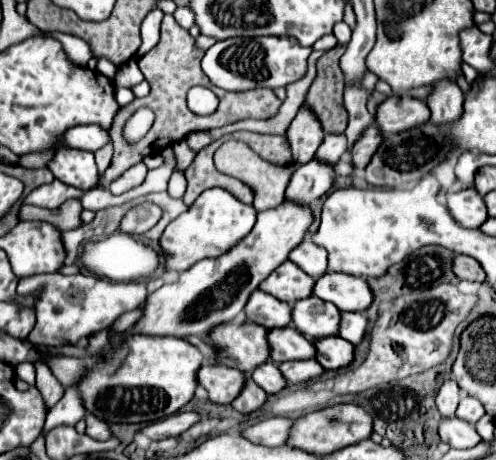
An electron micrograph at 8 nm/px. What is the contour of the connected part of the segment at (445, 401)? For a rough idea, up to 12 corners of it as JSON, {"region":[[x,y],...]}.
{"region":[[454,380],[444,382],[436,398],[442,418],[452,418],[460,402]]}

